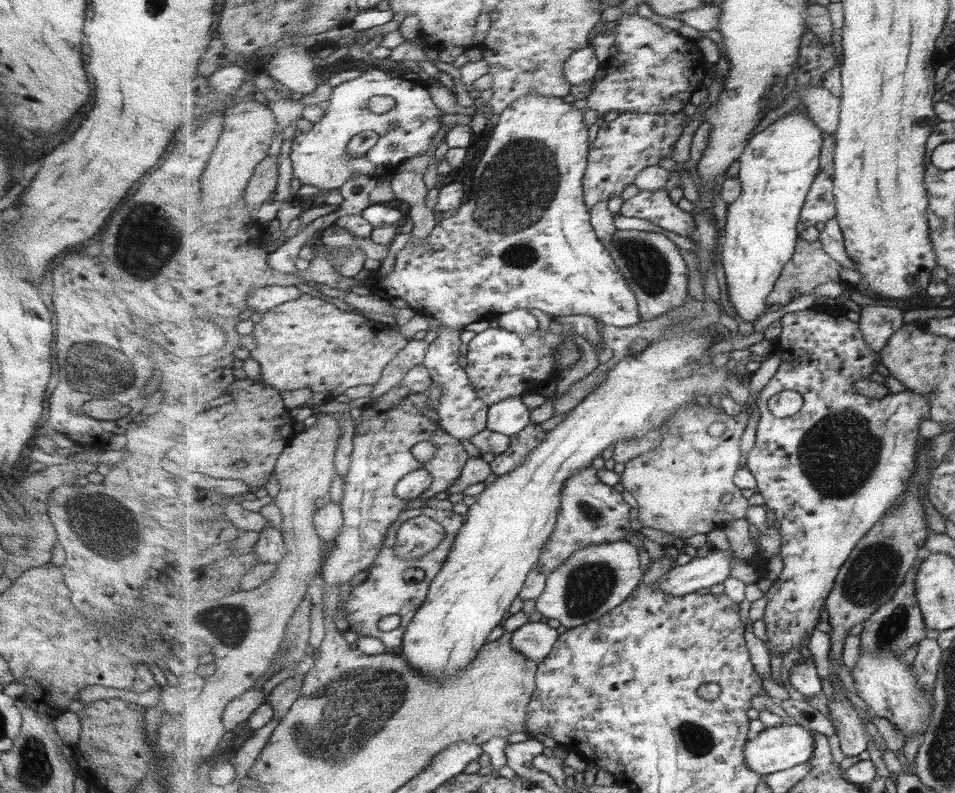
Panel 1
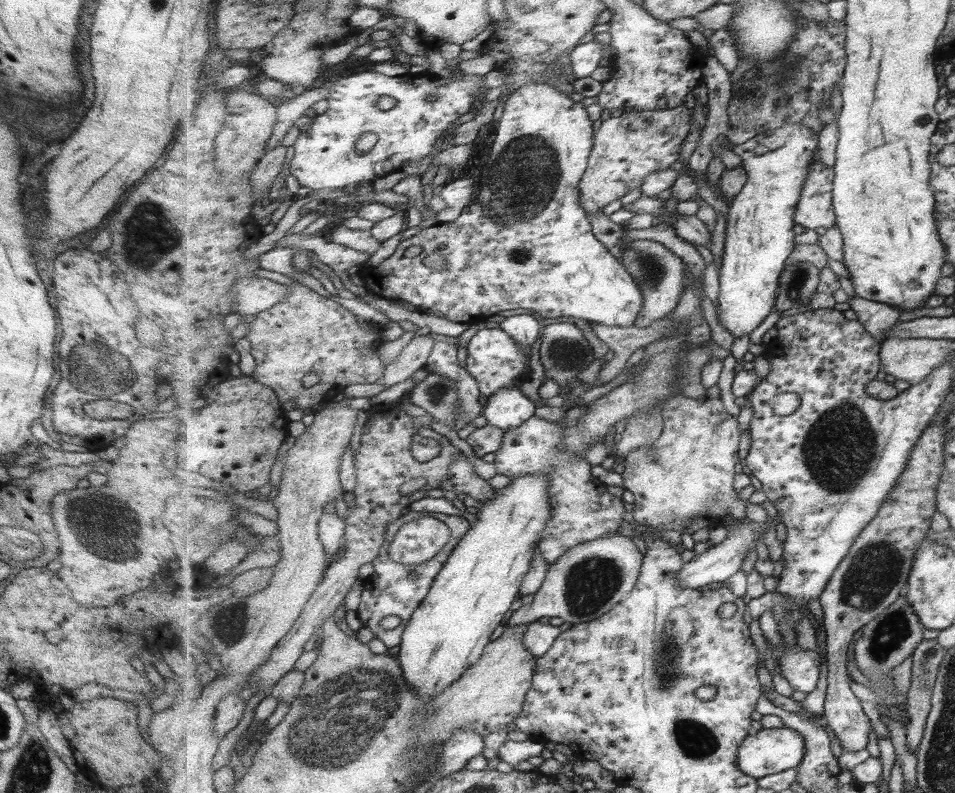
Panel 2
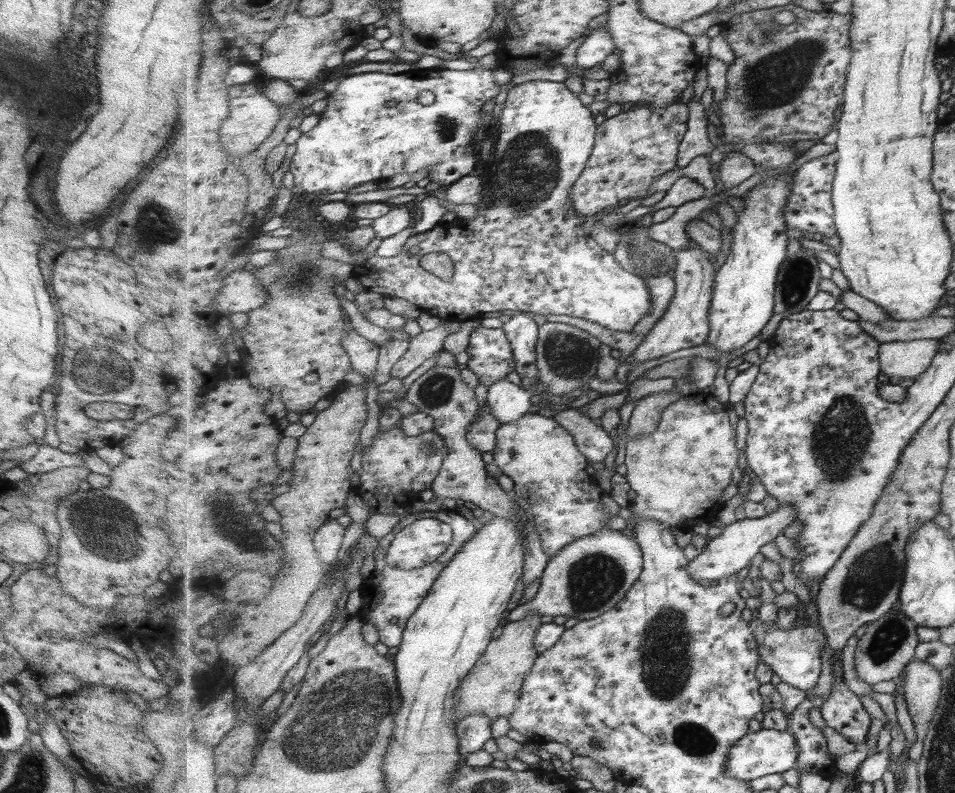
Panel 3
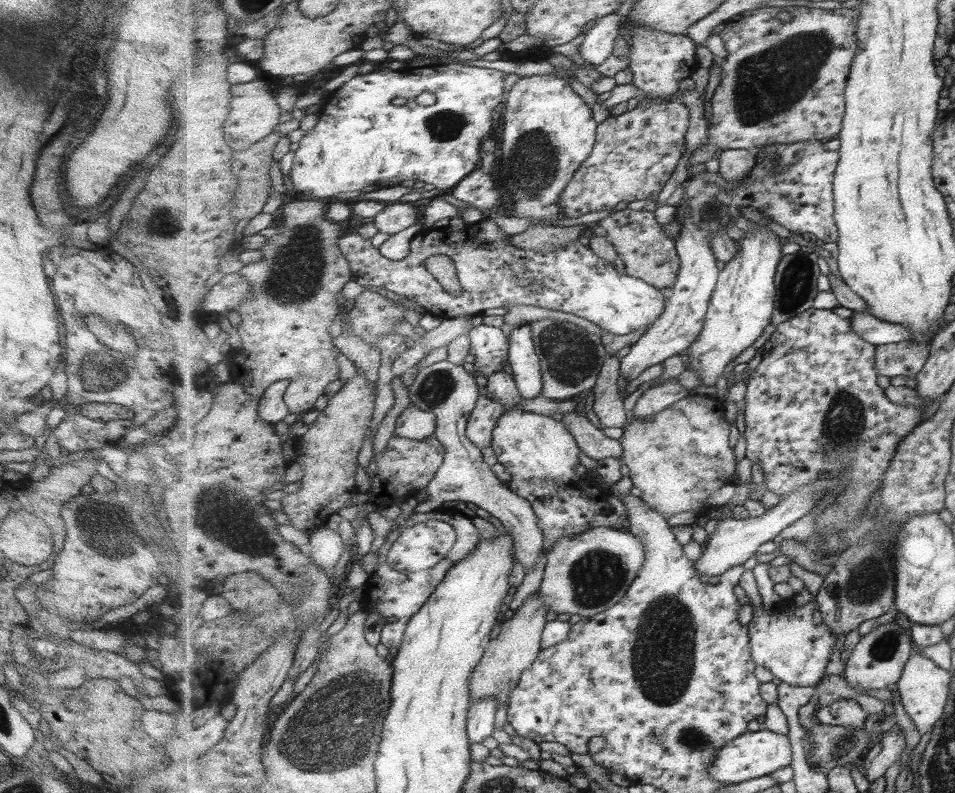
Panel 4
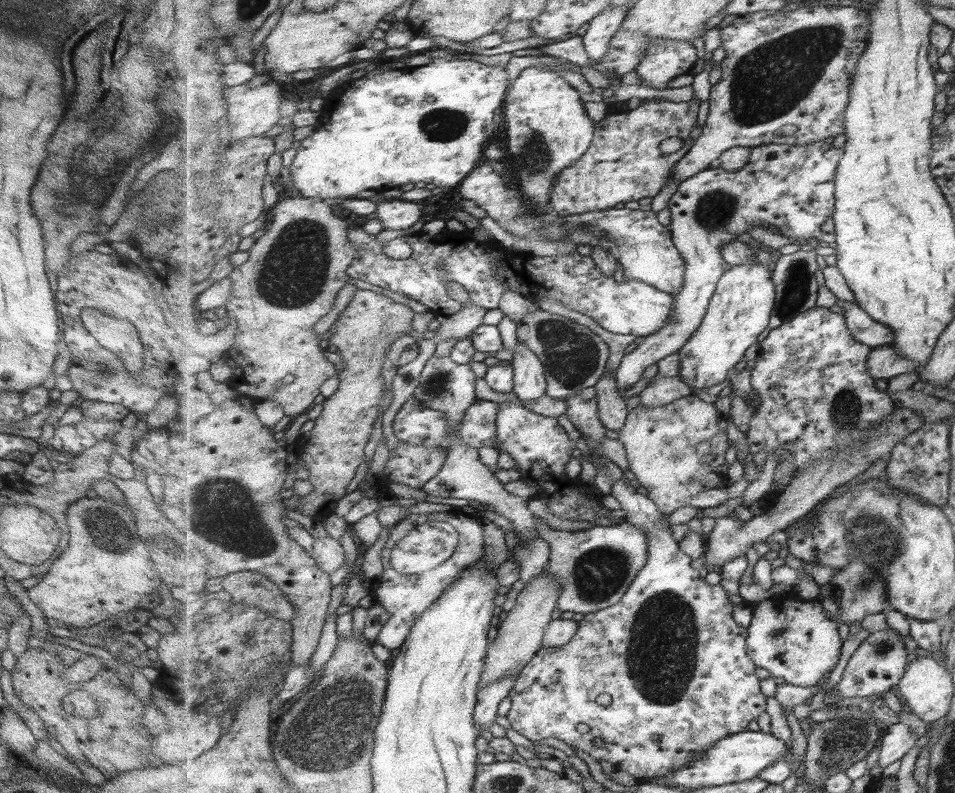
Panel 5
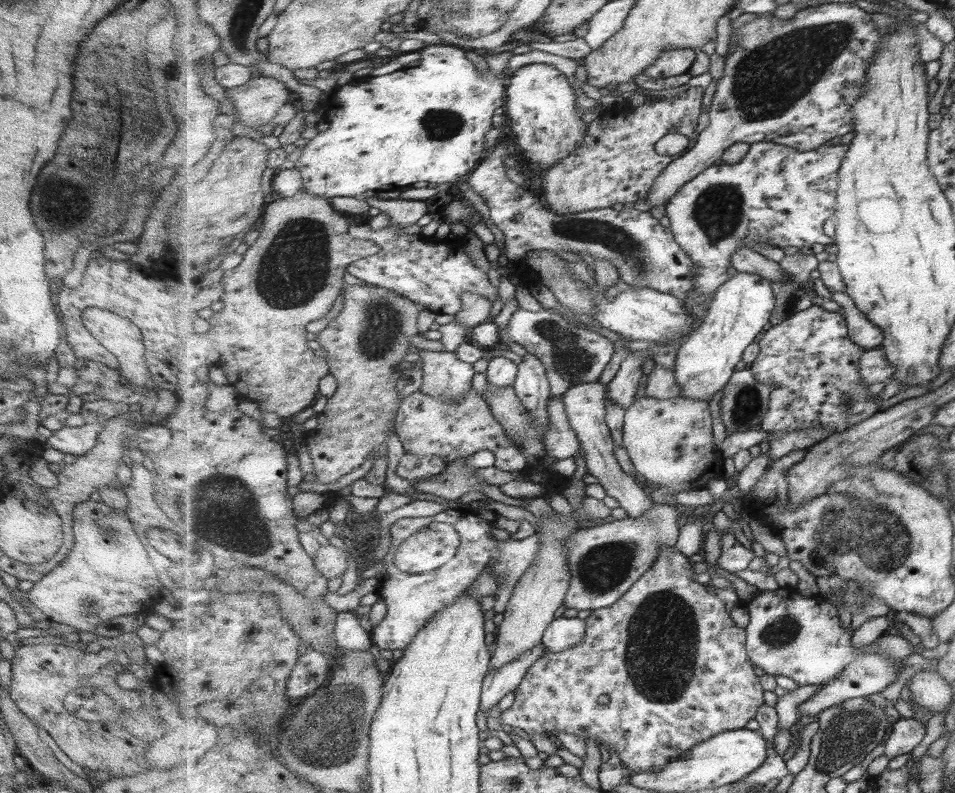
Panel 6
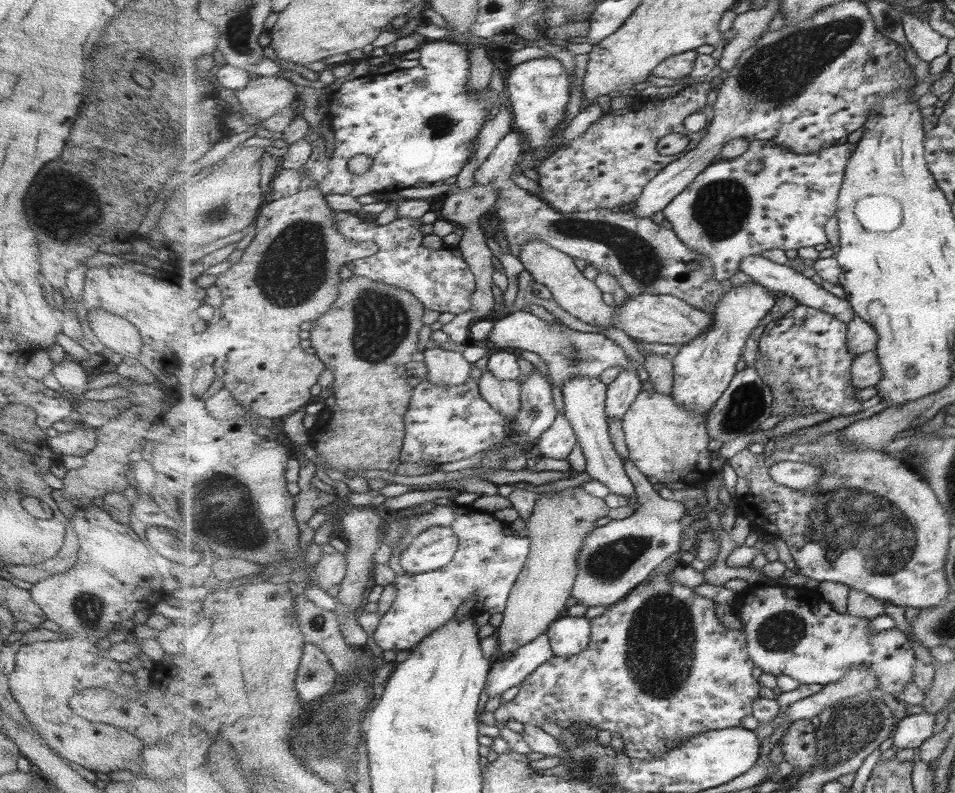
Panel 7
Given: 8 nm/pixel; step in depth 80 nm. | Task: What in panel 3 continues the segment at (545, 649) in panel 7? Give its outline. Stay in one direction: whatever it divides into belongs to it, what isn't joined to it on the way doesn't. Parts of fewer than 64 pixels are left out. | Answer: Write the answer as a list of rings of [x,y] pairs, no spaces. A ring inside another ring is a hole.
[[[474,713],[462,718],[458,724],[460,751],[467,756],[479,750],[493,738],[492,719],[485,713]]]

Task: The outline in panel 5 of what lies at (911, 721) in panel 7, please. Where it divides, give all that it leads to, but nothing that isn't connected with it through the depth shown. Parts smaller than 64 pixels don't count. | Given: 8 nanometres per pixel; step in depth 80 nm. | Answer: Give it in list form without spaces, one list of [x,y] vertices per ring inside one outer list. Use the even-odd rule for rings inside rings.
[[[895,723],[886,728],[880,743],[879,765],[887,768],[889,764],[901,760],[907,752],[917,746],[919,735],[905,723]]]

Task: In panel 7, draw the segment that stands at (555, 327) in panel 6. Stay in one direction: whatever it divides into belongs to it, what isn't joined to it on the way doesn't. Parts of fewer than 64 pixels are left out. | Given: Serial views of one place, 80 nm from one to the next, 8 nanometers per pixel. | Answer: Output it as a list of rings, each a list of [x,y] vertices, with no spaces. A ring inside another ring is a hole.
[[[518,310],[515,314],[506,317],[496,317],[493,330],[488,340],[493,344],[489,353],[479,358],[473,365],[480,370],[487,367],[488,358],[492,352],[501,350],[528,350],[535,352],[545,362],[553,383],[562,388],[564,382],[577,375],[601,376],[607,369],[618,366],[621,370],[636,368],[638,378],[641,382],[650,378],[650,372],[644,364],[639,364],[627,356],[623,346],[619,346],[615,340],[607,338],[601,333],[579,332],[572,330],[558,320],[547,322],[531,311]]]

